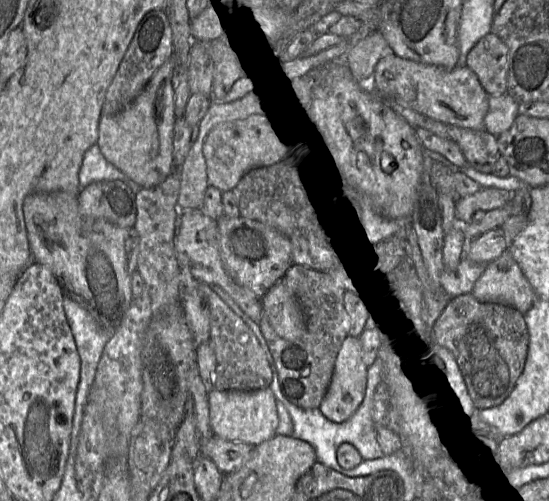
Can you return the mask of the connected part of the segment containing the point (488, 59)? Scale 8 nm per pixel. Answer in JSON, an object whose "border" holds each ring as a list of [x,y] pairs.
{"border":[[[490,32],[477,42],[467,56],[467,66],[476,74],[489,97],[507,93],[508,49],[497,35]]]}

